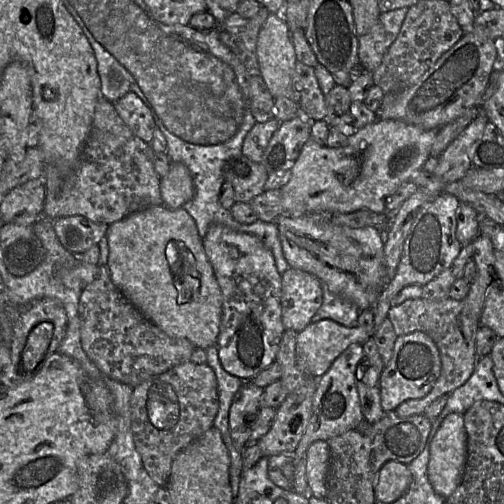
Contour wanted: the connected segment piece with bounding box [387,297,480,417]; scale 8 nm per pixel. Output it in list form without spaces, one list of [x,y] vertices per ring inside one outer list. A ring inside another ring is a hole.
[[[421,297],[408,299],[399,305],[391,306],[387,318],[390,319],[398,336],[422,331],[431,337],[439,350],[441,371],[431,390],[421,398],[405,400],[395,409],[401,417],[423,414],[435,399],[452,393],[472,375],[479,359],[475,350],[475,342],[480,320],[472,315],[469,304],[465,300],[455,300],[451,297],[442,300],[427,300]]]

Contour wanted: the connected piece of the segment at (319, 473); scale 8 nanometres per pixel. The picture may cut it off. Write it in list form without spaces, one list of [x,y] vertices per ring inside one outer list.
[[[317,440],[311,443],[305,453],[305,457],[309,493],[316,498],[326,499],[330,464],[328,442]]]

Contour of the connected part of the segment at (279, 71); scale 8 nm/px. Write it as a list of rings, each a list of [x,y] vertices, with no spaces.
[[[270,14],[257,40],[257,58],[263,80],[270,94],[285,96],[295,103],[292,76],[297,58],[290,28],[279,15]]]

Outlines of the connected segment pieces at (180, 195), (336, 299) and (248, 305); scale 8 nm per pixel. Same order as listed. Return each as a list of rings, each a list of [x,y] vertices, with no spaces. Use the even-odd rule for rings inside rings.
[[[171,162],[167,174],[160,179],[162,204],[181,208],[194,196],[194,183],[190,170],[181,162]]]
[[[322,284],[322,292],[322,304],[311,318],[312,323],[330,319],[347,327],[357,325],[360,310],[353,302],[332,293],[325,284]]]
[[[211,224],[202,238],[222,295],[217,349],[225,371],[242,381],[252,380],[276,359],[285,330],[282,323],[281,275],[273,254],[255,235]]]

